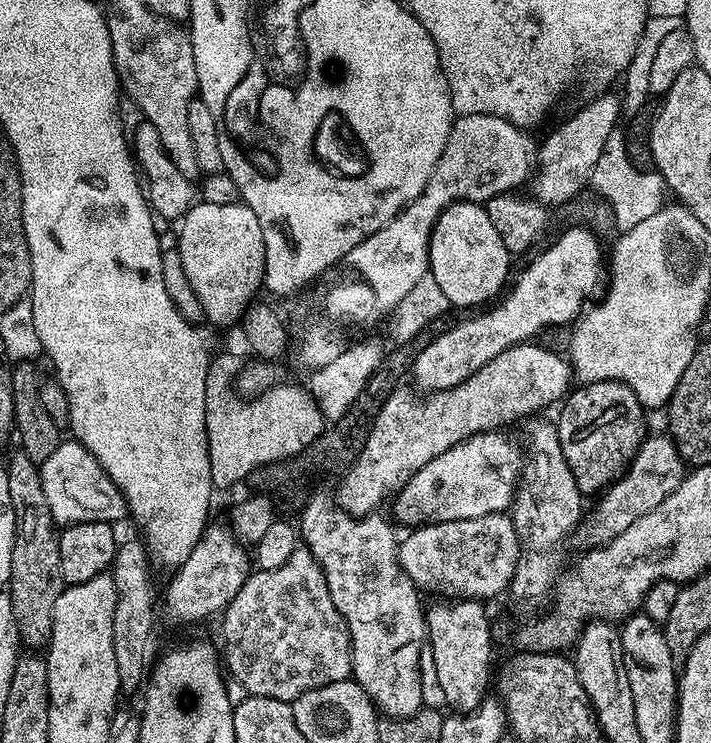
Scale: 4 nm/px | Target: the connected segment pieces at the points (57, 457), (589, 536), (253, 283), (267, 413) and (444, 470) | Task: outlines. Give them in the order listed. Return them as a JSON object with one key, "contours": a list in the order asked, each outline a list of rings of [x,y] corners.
{"contours":[[[[75,438],[61,439],[58,450],[54,450],[54,454],[50,454],[50,458],[46,458],[43,464],[39,465],[39,469],[42,490],[46,493],[46,506],[50,506],[50,514],[57,525],[67,526],[82,522],[102,522],[103,520],[117,522],[116,520],[129,515],[124,495],[118,490],[110,474],[106,474],[98,458],[94,458],[94,454],[90,454],[90,450],[86,450],[86,446],[82,446]]],[[[649,435],[640,445],[640,451],[628,465],[623,477],[603,493],[604,512],[589,511],[581,519],[574,533],[574,540],[584,544],[583,546],[608,544],[624,530],[630,530],[630,526],[634,526],[638,518],[642,518],[644,514],[650,514],[654,506],[666,502],[666,498],[670,498],[674,490],[678,490],[685,475],[686,462],[680,457],[680,451],[676,449],[676,443],[672,441],[671,436]]],[[[196,202],[179,221],[178,231],[182,266],[186,269],[186,278],[190,278],[194,294],[198,294],[203,319],[212,326],[239,325],[244,312],[264,288],[266,246],[262,242],[262,226],[258,226],[254,210],[242,202],[226,206]]],[[[232,352],[215,355],[208,368],[206,438],[210,478],[216,490],[243,485],[250,472],[260,466],[296,456],[314,443],[326,427],[322,410],[307,387],[280,382],[259,395],[241,398],[234,387],[241,369],[242,360]]],[[[503,431],[474,434],[426,462],[395,495],[396,516],[407,526],[437,520],[482,518],[513,507],[522,471],[522,448]]]]}

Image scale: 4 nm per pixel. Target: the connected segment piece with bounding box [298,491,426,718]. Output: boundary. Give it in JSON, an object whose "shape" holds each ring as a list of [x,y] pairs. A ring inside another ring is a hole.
{"shape":[[[312,492],[309,495],[304,511],[298,517],[298,531],[303,544],[311,552],[312,557],[318,561],[324,571],[326,584],[330,590],[330,598],[334,598],[334,606],[338,606],[338,612],[342,614],[342,618],[348,623],[348,633],[352,639],[352,675],[351,679],[362,686],[364,693],[371,698],[373,704],[385,717],[399,718],[402,716],[413,716],[419,708],[424,707],[422,702],[422,678],[420,677],[420,667],[418,666],[418,658],[422,654],[422,650],[426,647],[426,608],[420,605],[421,593],[410,577],[404,573],[404,567],[400,564],[400,553],[398,551],[398,536],[392,533],[392,528],[386,521],[380,517],[380,514],[371,516],[353,516],[351,512],[344,511],[340,507],[337,497],[332,496],[328,492]]]}

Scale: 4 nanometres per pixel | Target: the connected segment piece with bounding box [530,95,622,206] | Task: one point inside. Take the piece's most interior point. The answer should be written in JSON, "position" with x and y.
{"position":[566,160]}

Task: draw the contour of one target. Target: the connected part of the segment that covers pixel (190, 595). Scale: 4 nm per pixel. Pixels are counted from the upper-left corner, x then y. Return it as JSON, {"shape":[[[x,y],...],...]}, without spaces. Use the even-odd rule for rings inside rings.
{"shape":[[[209,526],[204,536],[190,550],[190,558],[175,569],[172,581],[168,584],[168,593],[162,600],[168,603],[168,612],[180,624],[192,624],[195,620],[204,620],[207,616],[223,613],[228,603],[242,590],[250,575],[250,552],[237,540],[231,527],[215,528]]]}

